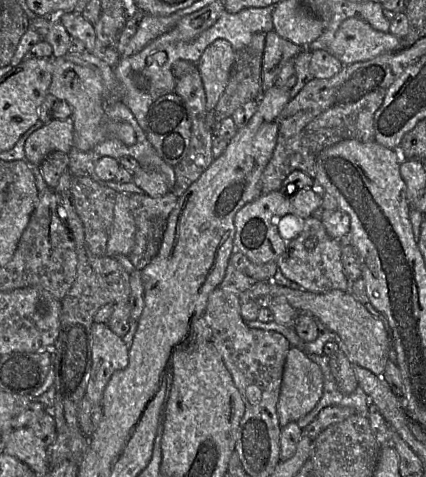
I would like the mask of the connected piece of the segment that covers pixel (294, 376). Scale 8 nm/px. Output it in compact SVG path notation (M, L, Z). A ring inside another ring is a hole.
M290 347L277 404L281 427L297 422L311 412L323 392L323 373L307 352Z

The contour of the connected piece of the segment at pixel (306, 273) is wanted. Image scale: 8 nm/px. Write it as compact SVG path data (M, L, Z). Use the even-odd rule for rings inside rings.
M312 216L305 220L301 232L277 259L278 268L290 281L300 285L302 290L326 293L333 290L349 291L350 283L344 274L342 241L331 238L321 219Z

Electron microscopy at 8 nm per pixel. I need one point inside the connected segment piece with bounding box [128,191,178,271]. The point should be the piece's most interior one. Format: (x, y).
(150, 214)

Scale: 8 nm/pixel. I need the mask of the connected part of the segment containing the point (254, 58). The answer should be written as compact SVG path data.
M257 32L246 47L236 52L227 87L214 109L214 137L219 136L219 123L223 119L232 116L244 103L261 96L265 42L266 34Z

